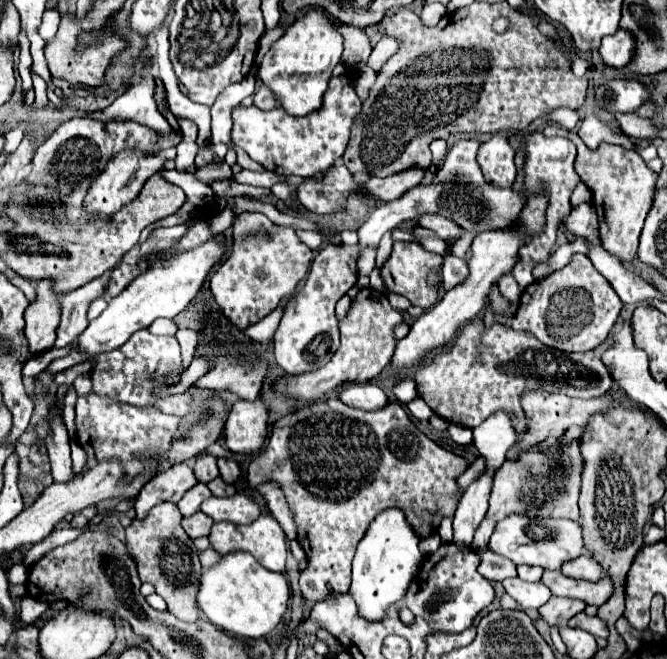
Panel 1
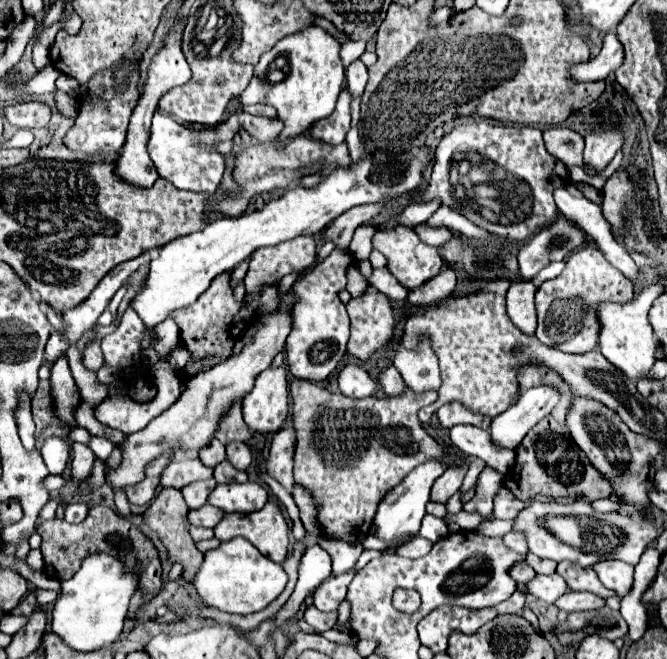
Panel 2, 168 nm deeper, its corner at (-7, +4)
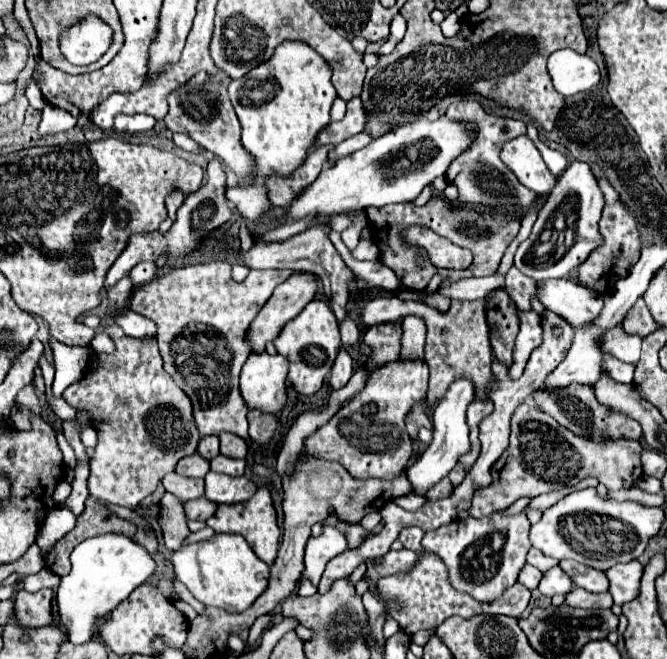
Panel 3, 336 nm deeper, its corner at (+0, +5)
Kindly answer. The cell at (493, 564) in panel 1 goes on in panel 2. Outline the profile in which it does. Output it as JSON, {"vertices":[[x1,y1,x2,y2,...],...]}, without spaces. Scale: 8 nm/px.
{"vertices":[[516,562,516,564,510,568,510,576,516,580,516,584,518,584,520,588,524,588,524,584,526,584,528,580,532,580,532,578,536,576,536,572,534,572,526,562]]}

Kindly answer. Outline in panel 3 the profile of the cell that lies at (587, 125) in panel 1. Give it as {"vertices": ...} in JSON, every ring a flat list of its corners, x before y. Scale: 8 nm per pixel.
{"vertices":[[573,161,557,177,557,187,553,187,545,207,539,211,531,237,519,245,515,253,515,267,535,281,569,277,591,255,593,249,601,247,599,219,603,205,605,199,591,167,587,163]]}

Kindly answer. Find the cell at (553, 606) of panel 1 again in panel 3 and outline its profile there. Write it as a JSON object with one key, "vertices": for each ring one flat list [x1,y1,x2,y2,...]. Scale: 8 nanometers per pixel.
{"vertices":[[575,587,567,595,565,603,571,607,581,607,581,609,611,609,613,599,609,593,589,593,585,589]]}

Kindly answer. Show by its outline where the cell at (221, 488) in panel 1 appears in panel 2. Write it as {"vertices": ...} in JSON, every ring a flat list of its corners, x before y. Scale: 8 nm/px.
{"vertices":[[224,460,222,464,218,464,214,468,214,478,218,484,228,484,228,482,248,482,246,472,236,470,228,460]]}

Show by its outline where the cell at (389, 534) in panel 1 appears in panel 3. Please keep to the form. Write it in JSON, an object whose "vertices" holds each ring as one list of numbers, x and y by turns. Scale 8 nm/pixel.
{"vertices":[[463,377,463,379,453,381,449,385,449,389,445,391,443,399,437,403,437,407,433,411,433,429,435,429,433,441,425,449,421,459,407,469,407,477,413,485,413,493,423,495,433,483,447,477,449,471,457,465,457,459,469,451,469,427,465,421,465,411,471,401,475,401,475,387,473,387,471,379]]}

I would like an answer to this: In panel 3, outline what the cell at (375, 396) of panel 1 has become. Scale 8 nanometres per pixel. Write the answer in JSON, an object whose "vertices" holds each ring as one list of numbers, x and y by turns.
{"vertices":[[341,349,337,359,335,359,335,365,331,369,329,383,331,383,333,389,341,389,343,385,347,385,351,375,353,375,353,359,351,359,351,355,345,349]]}

